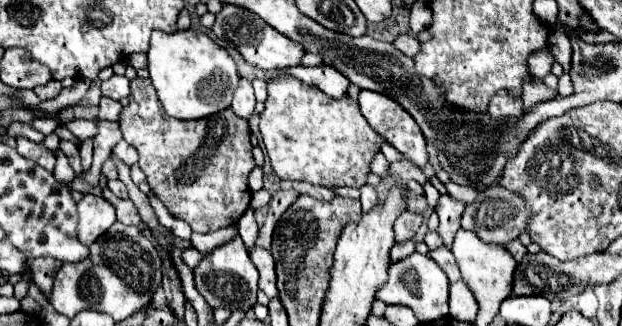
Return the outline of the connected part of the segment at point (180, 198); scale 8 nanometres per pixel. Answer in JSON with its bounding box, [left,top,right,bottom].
[118,78,254,234]

